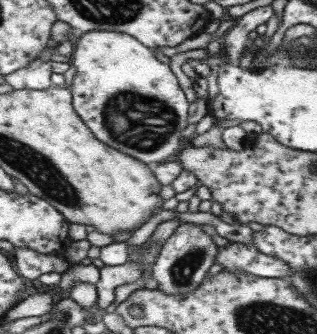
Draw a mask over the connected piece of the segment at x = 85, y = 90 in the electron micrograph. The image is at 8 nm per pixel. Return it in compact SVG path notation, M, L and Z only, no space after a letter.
M92 31L89 33L82 33L74 44L74 51L71 56L71 65L77 69L77 74L75 74L73 82L71 82L73 85L67 87L72 95L72 106L74 112L79 116L79 118L81 118L81 120L83 120L83 122L85 122L85 126L95 134L97 140L101 140L101 142L107 144L107 146L111 146L111 148L115 148L115 150L123 152L123 154L127 154L127 156L133 156L133 158L140 160L142 164L151 167L165 163L169 160L169 156L179 154L179 151L186 144L181 141L180 132L183 132L185 127L188 125L190 110L189 100L187 100L184 90L179 84L178 79L175 77L175 74L170 70L170 66L163 64L163 62L159 62L154 54L155 52L153 49L150 50L149 48L146 48L136 39L128 36L128 34L112 31Z

